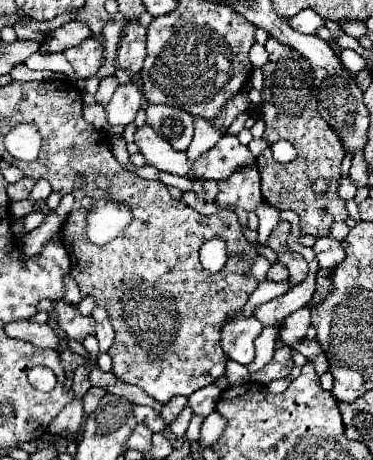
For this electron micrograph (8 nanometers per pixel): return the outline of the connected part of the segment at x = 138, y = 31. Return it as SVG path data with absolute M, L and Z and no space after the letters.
M130 22L122 34L122 44L118 50L118 66L138 74L146 58L146 28L140 22Z

